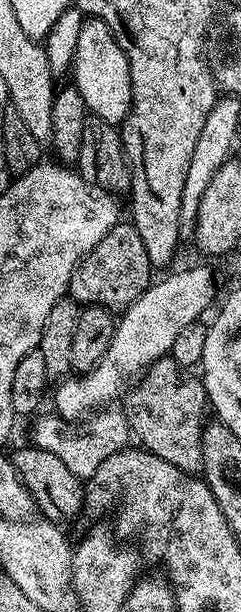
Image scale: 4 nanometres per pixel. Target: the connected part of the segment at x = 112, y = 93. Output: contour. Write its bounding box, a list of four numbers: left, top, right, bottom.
[71,17,133,126]

